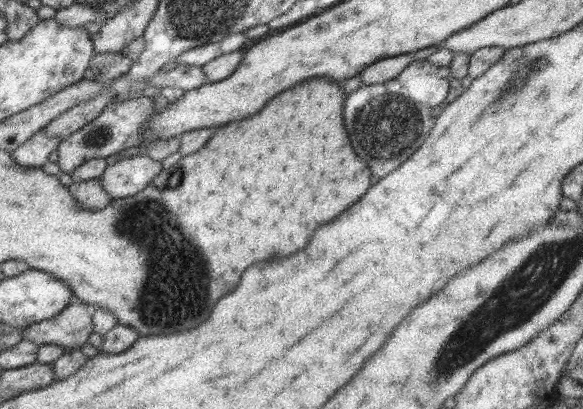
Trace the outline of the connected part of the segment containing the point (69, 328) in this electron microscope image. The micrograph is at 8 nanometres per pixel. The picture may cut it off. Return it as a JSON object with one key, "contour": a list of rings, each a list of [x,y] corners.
{"contour":[[[73,300],[58,315],[23,328],[23,340],[40,344],[57,344],[65,350],[79,349],[93,333],[91,308]]]}

